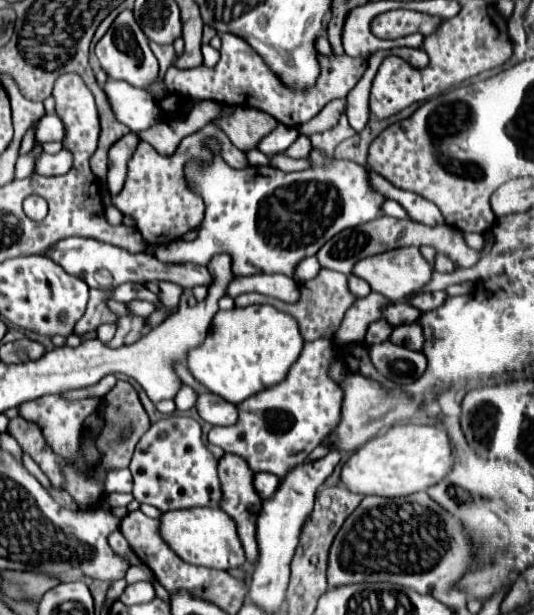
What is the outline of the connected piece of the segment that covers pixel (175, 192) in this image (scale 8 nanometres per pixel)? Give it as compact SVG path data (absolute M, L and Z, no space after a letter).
M215 119L209 121L203 129L185 137L179 143L175 155L169 155L169 157L159 155L145 141L141 141L137 145L137 149L129 161L129 173L127 173L123 188L120 193L111 197L111 203L119 211L123 211L125 215L131 215L137 221L137 229L141 231L141 235L147 243L167 243L167 241L173 241L175 237L183 237L193 227L201 225L203 213L205 213L205 203L203 203L199 193L189 189L187 177L185 177L185 164L191 159L211 163L213 153L209 149L201 147L207 137L217 137L223 143L221 153L223 153L223 159L229 163L229 166L235 169L243 169L249 166L247 159L245 159L245 153L233 147L229 137L225 133L221 133L221 129L217 127Z

